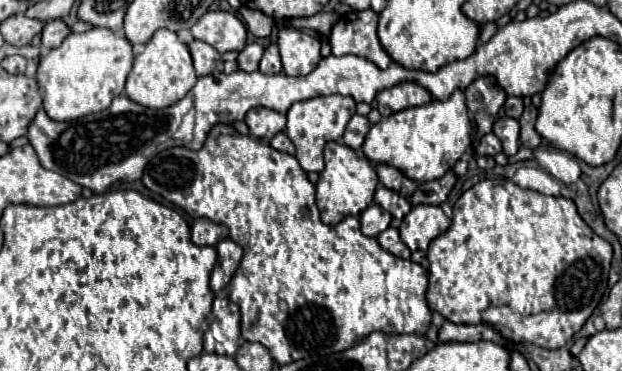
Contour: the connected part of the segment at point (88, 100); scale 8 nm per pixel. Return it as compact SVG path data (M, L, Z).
M106 27L84 33L70 33L64 43L40 57L38 83L44 95L44 109L54 121L72 121L110 107L112 99L124 91L126 75L132 69L132 43Z

